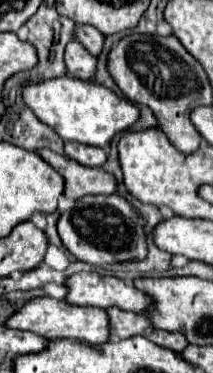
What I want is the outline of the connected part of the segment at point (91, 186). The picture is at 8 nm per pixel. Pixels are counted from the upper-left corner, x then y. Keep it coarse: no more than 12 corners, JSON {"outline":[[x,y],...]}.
{"outline":[[48,148],[38,154],[66,180],[61,213],[86,194],[116,194],[102,168],[82,166]]}

